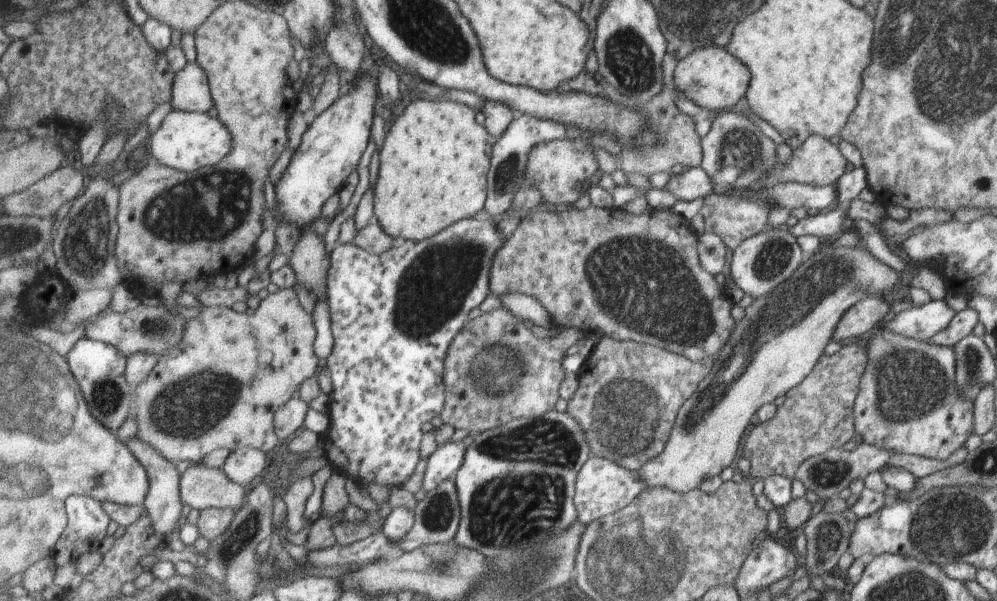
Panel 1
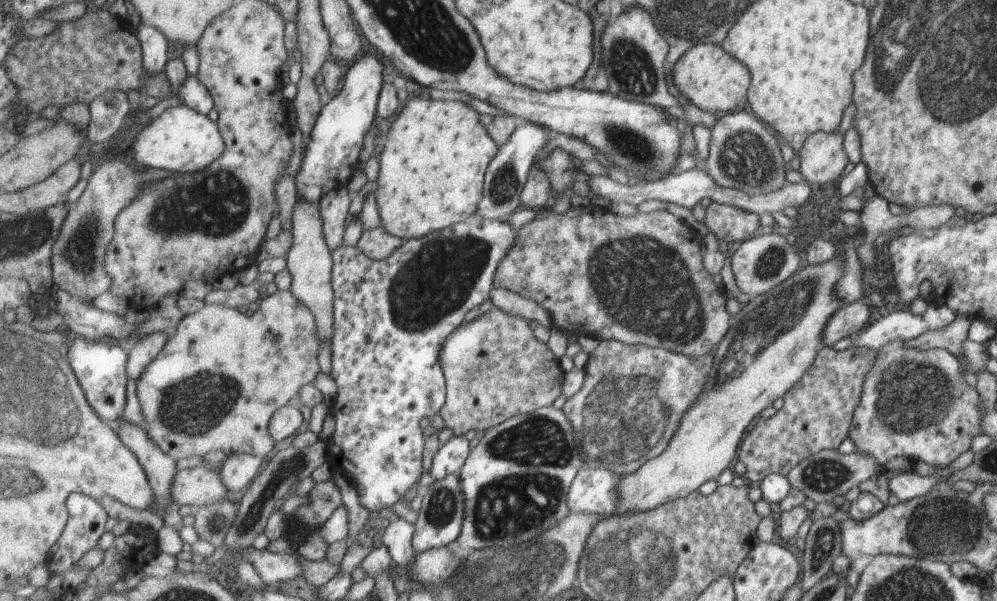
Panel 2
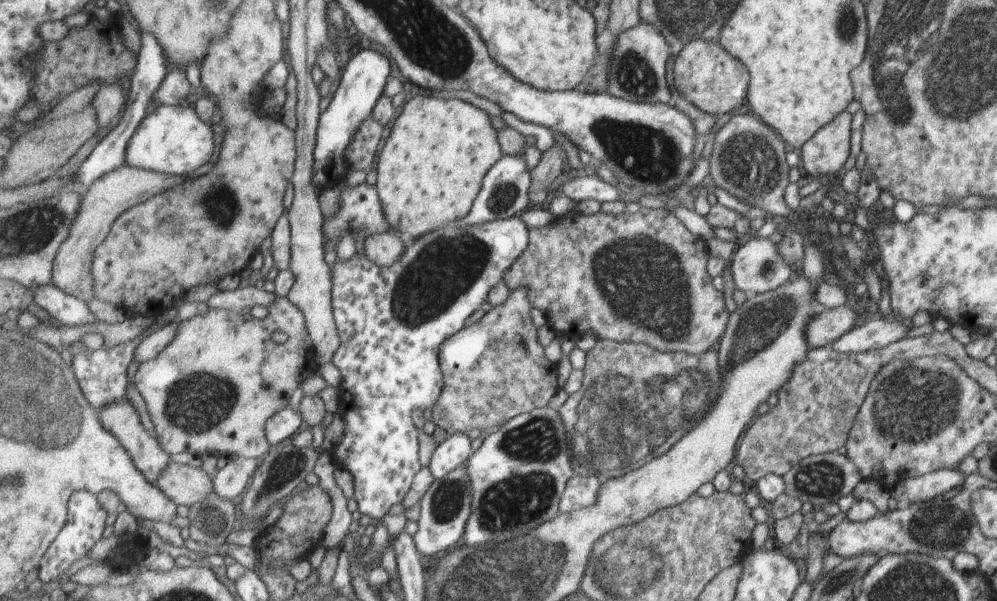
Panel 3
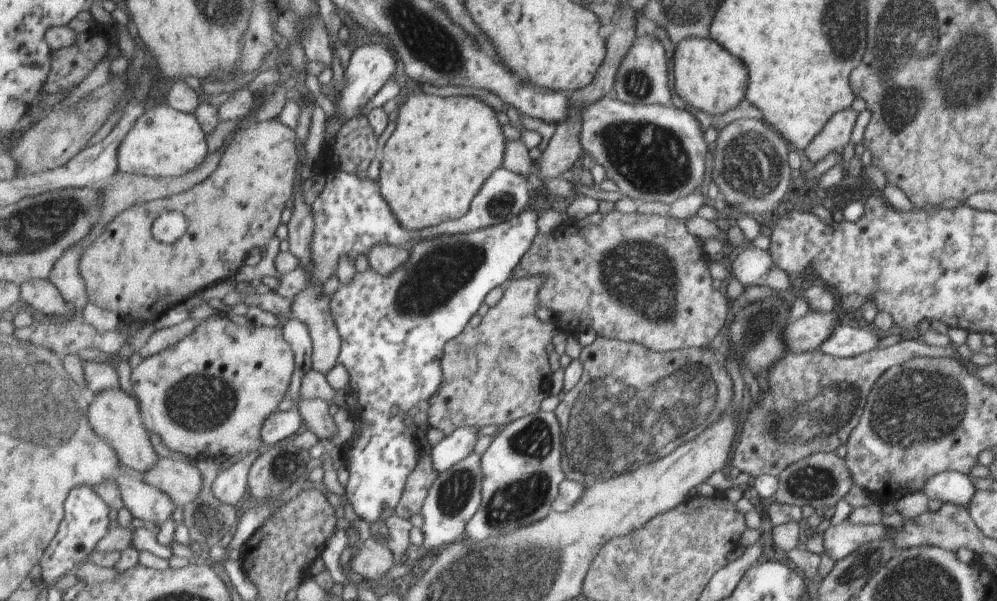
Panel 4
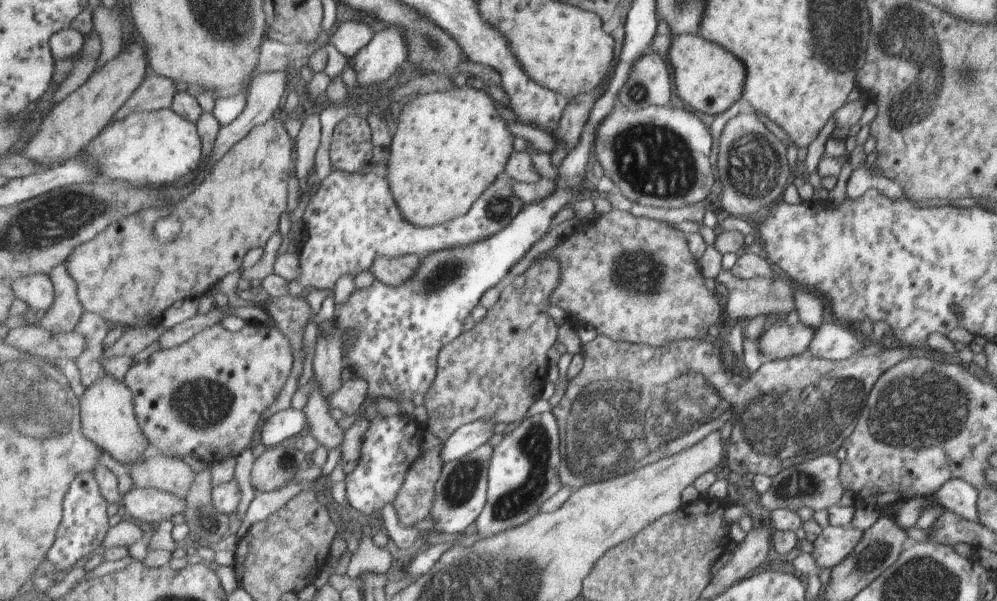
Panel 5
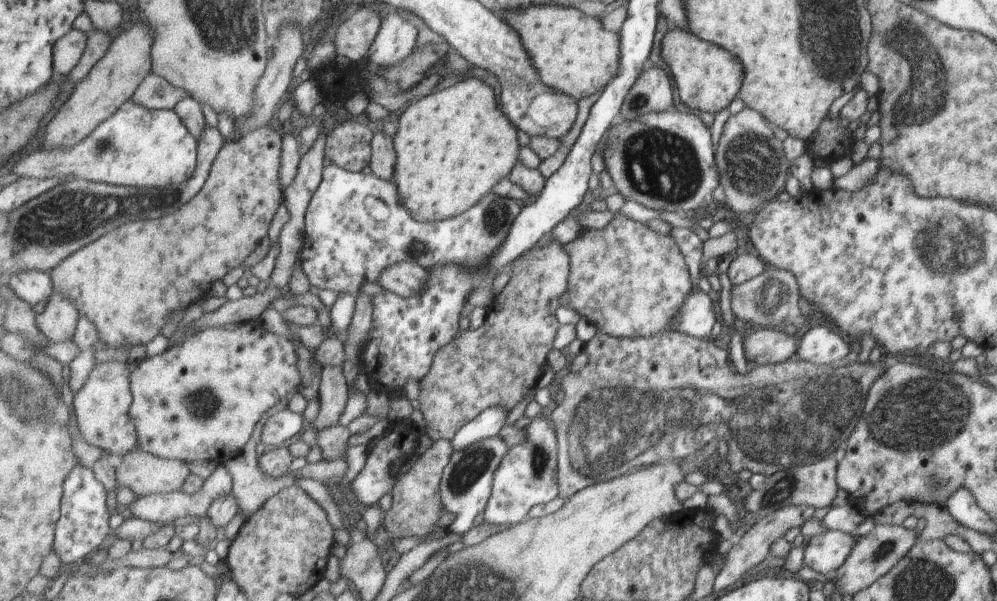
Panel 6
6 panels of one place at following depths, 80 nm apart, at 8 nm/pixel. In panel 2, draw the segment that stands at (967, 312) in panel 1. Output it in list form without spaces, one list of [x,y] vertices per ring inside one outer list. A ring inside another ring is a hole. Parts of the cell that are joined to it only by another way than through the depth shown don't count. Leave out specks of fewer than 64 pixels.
[[[957,315],[945,328],[925,331],[918,337],[904,341],[904,344],[919,351],[945,349],[967,368],[967,360],[964,359],[961,343],[967,338],[967,329],[971,320],[965,315]]]

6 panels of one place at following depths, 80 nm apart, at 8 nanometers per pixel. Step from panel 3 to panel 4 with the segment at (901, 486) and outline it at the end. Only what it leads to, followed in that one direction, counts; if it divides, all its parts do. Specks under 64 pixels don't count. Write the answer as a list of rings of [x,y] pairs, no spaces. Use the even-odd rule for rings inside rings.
[[[945,471],[934,474],[927,482],[915,491],[921,491],[928,500],[949,502],[968,510],[971,497],[976,489],[967,475],[957,471]]]

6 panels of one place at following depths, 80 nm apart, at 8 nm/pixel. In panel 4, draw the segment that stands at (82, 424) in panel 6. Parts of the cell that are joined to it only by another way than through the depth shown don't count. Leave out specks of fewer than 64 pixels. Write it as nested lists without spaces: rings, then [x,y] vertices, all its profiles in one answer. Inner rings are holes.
[[[117,387],[91,397],[86,401],[90,425],[100,437],[111,443],[125,468],[145,474],[155,463],[159,463],[161,457],[155,454],[155,448],[149,438],[150,432],[146,429],[138,400],[133,394],[130,395]]]

